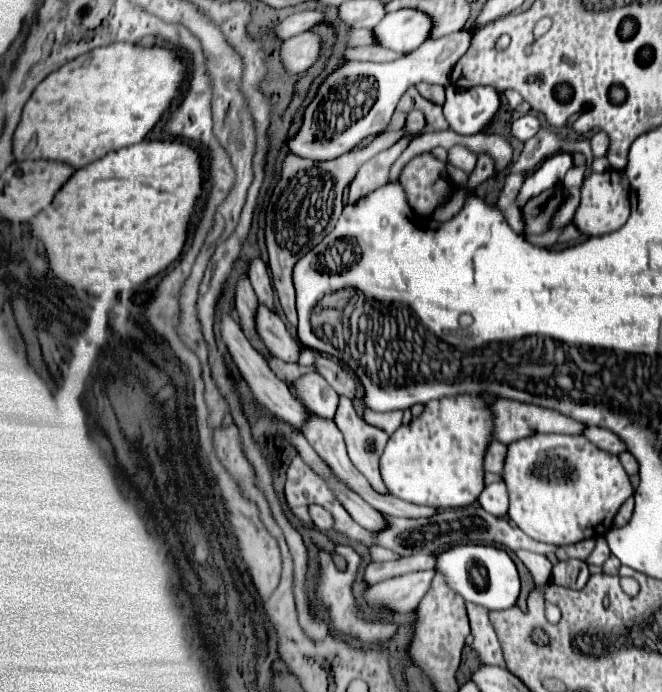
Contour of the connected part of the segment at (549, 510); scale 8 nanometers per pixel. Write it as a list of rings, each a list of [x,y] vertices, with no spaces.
[[[534,434],[512,442],[502,478],[510,492],[508,518],[530,538],[554,546],[604,536],[618,508],[634,494],[618,456],[600,450],[586,436]]]

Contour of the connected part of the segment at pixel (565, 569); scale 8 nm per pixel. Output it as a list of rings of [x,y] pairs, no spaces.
[[[566,560],[566,562],[558,562],[552,568],[552,578],[550,582],[558,584],[558,586],[566,586],[566,588],[574,588],[580,590],[584,588],[584,584],[588,582],[588,564],[582,560]]]

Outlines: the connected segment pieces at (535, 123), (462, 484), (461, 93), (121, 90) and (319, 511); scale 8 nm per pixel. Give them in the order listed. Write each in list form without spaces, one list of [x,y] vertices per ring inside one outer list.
[[[526,114],[512,124],[512,134],[522,142],[532,138],[538,130],[540,130],[540,120],[532,114]]]
[[[480,394],[444,396],[424,404],[420,416],[402,424],[388,440],[380,472],[390,494],[420,506],[462,508],[484,490],[484,454],[494,438],[492,404]]]
[[[450,84],[446,88],[444,116],[450,124],[450,130],[454,130],[456,134],[470,136],[482,132],[496,114],[498,106],[500,94],[492,86],[474,86],[460,90]]]
[[[128,42],[98,46],[38,84],[14,132],[14,156],[26,160],[32,154],[34,160],[58,160],[82,168],[112,150],[142,142],[180,96],[184,76],[186,66],[174,50],[140,48]]]
[[[312,506],[310,508],[310,516],[312,516],[312,522],[316,524],[316,528],[318,530],[330,530],[332,526],[334,526],[334,518],[332,518],[332,514],[326,510],[326,508],[322,508],[322,506]]]

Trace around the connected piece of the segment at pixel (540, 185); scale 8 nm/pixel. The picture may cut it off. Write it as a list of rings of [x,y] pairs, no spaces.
[[[560,152],[562,156],[550,156],[546,162],[540,164],[540,168],[534,170],[534,174],[530,174],[526,178],[526,182],[520,188],[518,194],[518,206],[522,208],[524,202],[536,194],[540,194],[546,188],[552,188],[554,184],[560,184],[564,180],[564,174],[570,170],[572,166],[572,156],[566,152]]]

